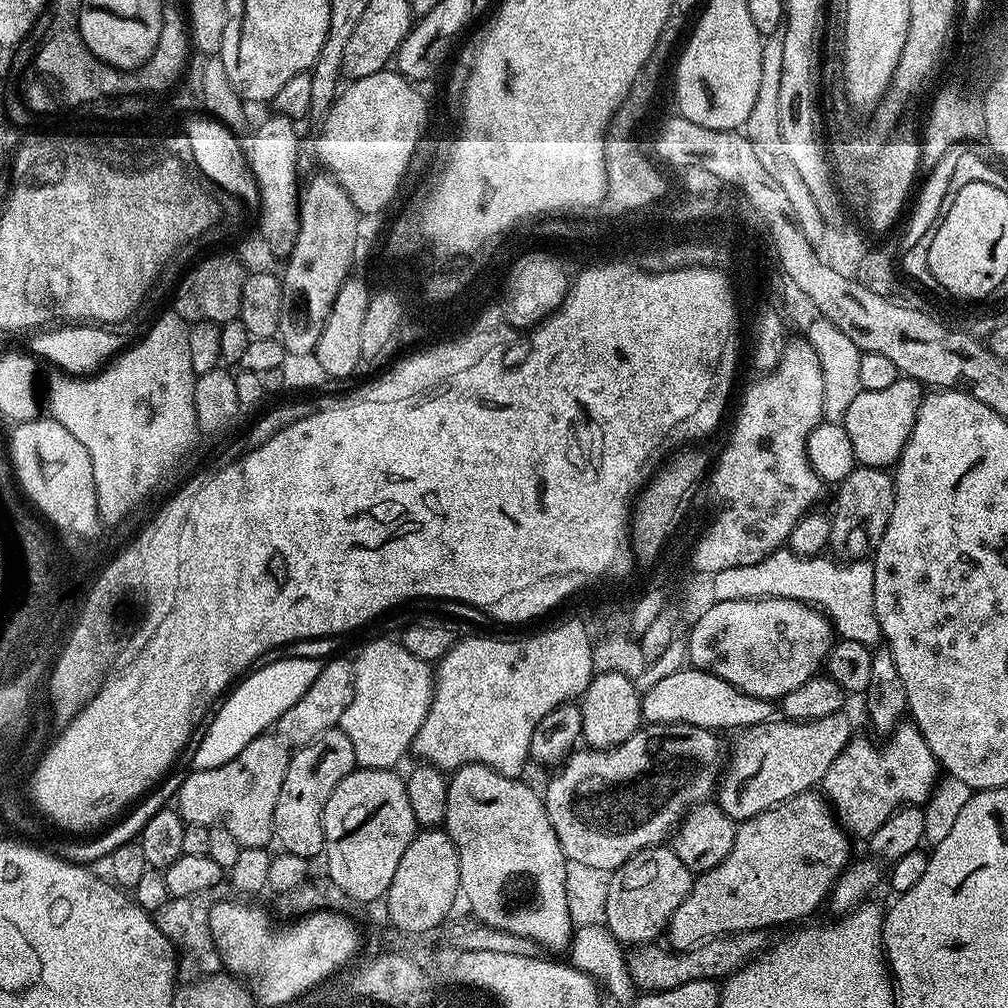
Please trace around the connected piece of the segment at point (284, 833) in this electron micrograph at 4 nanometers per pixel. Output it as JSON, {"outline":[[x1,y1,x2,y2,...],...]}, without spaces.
{"outline":[[339,727,331,728,322,738,291,753,272,823,275,839,278,844,280,840,279,847,283,851,305,858,319,857,323,853,324,807,330,794,334,794,334,786,355,772,357,767,354,745]]}

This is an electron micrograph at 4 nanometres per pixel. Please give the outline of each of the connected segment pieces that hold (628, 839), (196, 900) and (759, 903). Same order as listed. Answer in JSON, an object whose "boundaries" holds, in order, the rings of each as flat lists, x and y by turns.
{"boundaries":[[[670,724,635,732,614,748,584,746,573,751,553,771,557,772,548,789,542,792,544,809,550,818,550,826,554,826,554,834,558,834,565,861,582,862,611,874,634,854,663,845,667,841,664,839,673,835,674,829,696,804,713,799,721,783,726,752,720,749,720,740,716,736,719,735,710,728]],[[220,881,208,893,186,898,171,897,166,906,162,906,153,915,153,920,163,934,180,951,177,961,177,977,183,985,197,982,223,971,221,958,213,944,209,929,210,908,216,902,226,898,225,883]],[[816,790,791,796,786,802,743,821,737,827,730,854,714,870,701,872,693,879,690,894,686,894,682,906,670,918,667,943,677,952,688,952,713,936,772,930,775,924,788,924,810,915,823,900,825,903,829,899,833,884,848,867,848,843,848,833,841,828,827,799]]]}

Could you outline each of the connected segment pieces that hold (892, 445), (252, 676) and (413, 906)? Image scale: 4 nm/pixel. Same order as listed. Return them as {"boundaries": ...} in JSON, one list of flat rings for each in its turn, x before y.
{"boundaries":[[[907,378,896,379,894,386,886,386,886,390,861,390,856,395,842,423,846,434,850,434,850,446,854,446,857,465,888,470,899,461,914,430,921,399,922,385]],[[292,656,276,660,260,670,255,669,243,677,219,705,221,708,194,756,195,769,216,769,239,757,250,741,273,727,282,714,306,694,314,679,321,674,323,665,323,661,316,658]],[[440,828,417,831,410,846,406,846,406,854,402,854,402,862,398,862,394,882,390,882,388,887,388,920,392,926,402,930,434,930,448,919,450,906,458,891,460,859,447,831]]]}

